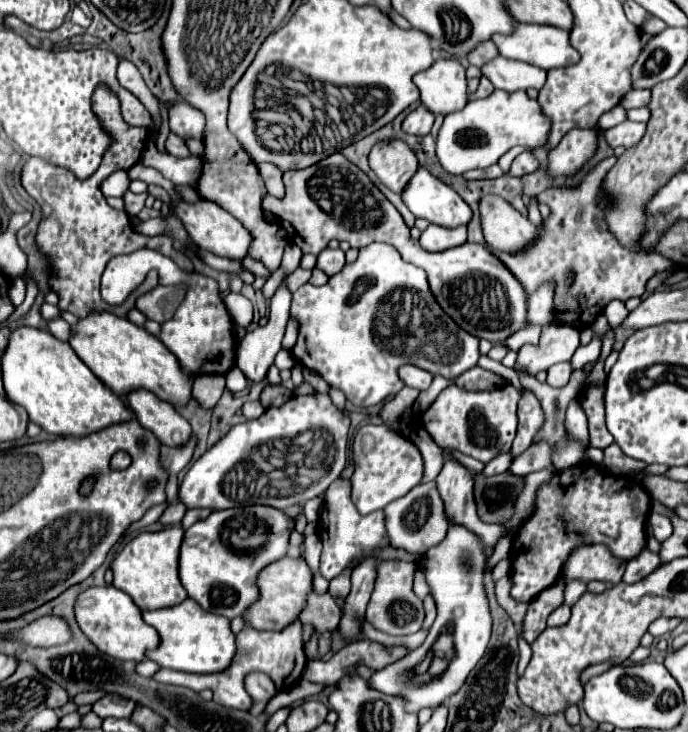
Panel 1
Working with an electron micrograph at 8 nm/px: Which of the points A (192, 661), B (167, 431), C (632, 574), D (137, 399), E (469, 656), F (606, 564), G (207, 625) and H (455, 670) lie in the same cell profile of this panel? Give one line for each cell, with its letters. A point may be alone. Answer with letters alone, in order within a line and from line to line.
A G
B D
C
E H
F

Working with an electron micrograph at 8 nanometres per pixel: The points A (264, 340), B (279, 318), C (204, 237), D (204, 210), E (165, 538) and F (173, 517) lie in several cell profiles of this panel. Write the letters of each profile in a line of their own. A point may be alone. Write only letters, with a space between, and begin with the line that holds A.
A B
C D
E
F

